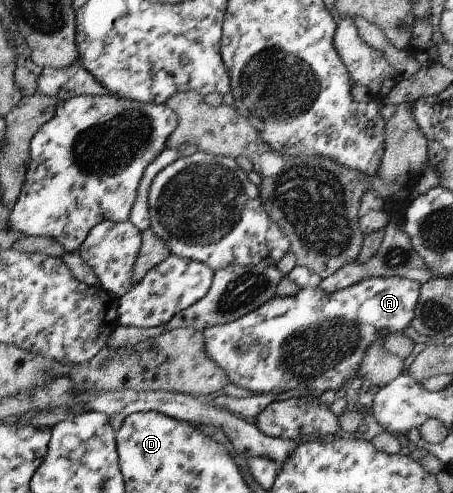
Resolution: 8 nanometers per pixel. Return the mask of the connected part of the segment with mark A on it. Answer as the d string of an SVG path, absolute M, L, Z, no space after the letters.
M371 277L360 280L351 286L332 292L331 294L327 294L320 286L316 286L300 288L293 296L278 297L275 295L259 306L259 308L253 309L237 320L207 327L203 330L206 354L221 367L221 370L228 376L228 382L233 384L233 386L236 385L239 388L245 388L245 390L253 392L254 395L283 394L283 392L291 392L291 390L299 390L299 392L307 392L309 390L310 393L321 394L327 390L339 390L349 380L357 376L368 346L371 346L378 339L385 339L389 334L395 334L395 332L403 333L403 330L412 324L412 320L417 312L417 304L421 296L422 285L420 282L399 277Z

